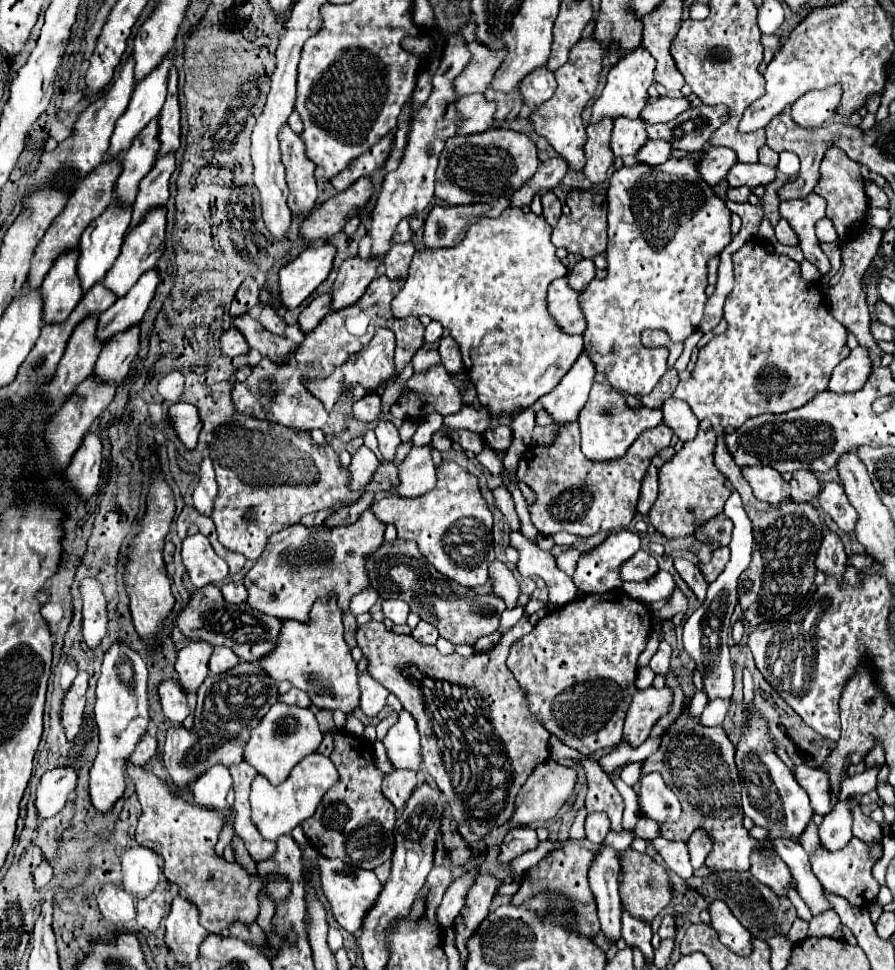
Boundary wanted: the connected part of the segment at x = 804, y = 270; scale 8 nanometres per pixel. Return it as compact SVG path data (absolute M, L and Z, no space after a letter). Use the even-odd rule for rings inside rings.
M806 259L800 263L800 269L802 277L808 282L815 282L821 278L821 274L817 267Z

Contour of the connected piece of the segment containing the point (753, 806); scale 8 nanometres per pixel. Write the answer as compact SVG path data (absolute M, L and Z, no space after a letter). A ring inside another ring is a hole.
M753 707L743 713L739 741L735 745L735 763L741 779L743 811L757 825L769 829L769 837L797 837L807 827L813 809L805 789L797 783L793 771L779 759L767 719Z

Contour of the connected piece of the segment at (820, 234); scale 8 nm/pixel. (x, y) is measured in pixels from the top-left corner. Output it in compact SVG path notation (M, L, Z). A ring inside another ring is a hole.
M823 217L821 221L817 221L815 233L817 233L817 239L819 239L819 241L837 241L835 227L833 227L833 223L831 223L827 217Z

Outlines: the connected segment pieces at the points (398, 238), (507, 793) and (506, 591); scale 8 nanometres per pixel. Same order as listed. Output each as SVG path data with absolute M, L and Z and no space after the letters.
M401 221L401 225L397 225L395 233L393 233L393 241L395 243L409 243L413 239L413 231L409 227L409 221Z
M523 615L521 621L507 631L491 651L461 657L457 653L441 655L435 645L419 643L411 635L391 633L379 621L369 621L357 627L357 645L369 661L367 673L375 681L381 681L381 685L389 689L417 721L423 747L423 769L445 793L453 819L459 825L459 833L469 843L483 839L485 833L493 827L501 827L511 817L513 801L521 785L541 761L549 759L549 733L529 713L525 697L513 673L509 673L505 665L513 641L519 641L531 629L533 625L527 623L527 615Z
M495 561L495 563L491 565L489 573L491 573L491 577L493 577L493 593L505 601L507 609L515 607L517 597L519 597L519 583L515 581L511 569L509 569L505 563Z

